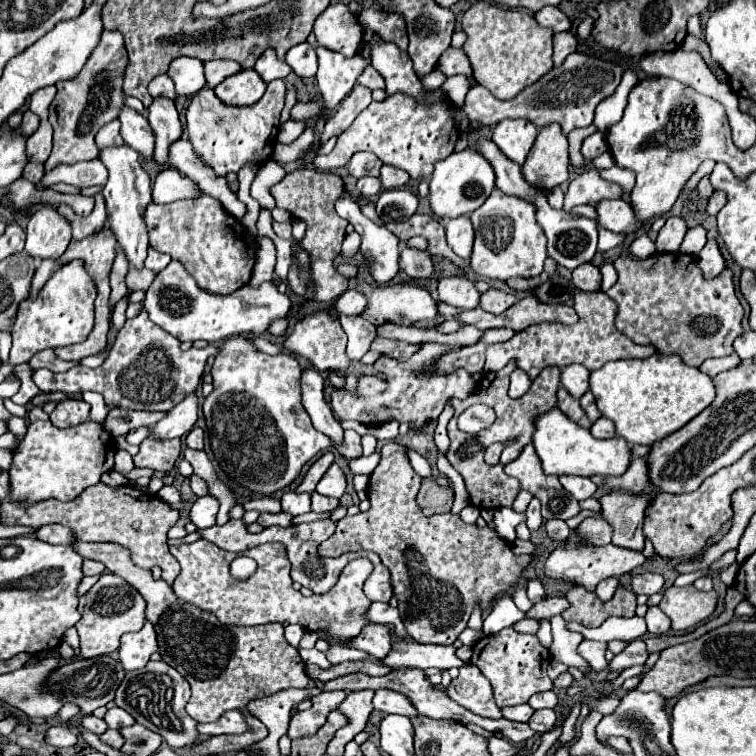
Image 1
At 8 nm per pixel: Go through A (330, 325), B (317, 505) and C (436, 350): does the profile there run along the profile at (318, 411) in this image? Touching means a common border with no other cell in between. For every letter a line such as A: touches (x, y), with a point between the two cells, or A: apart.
A: touches (316, 369)
B: apart
C: touches (334, 414)

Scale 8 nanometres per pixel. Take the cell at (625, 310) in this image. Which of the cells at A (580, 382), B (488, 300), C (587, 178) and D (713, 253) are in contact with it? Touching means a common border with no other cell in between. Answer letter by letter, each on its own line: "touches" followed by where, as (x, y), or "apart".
A: apart
B: apart
C: apart
D: touches (704, 273)

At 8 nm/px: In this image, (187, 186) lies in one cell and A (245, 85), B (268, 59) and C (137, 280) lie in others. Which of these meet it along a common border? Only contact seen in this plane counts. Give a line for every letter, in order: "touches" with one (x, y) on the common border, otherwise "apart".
A: apart
B: apart
C: apart

